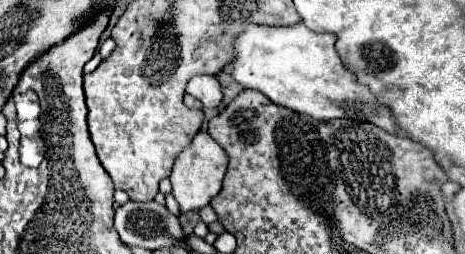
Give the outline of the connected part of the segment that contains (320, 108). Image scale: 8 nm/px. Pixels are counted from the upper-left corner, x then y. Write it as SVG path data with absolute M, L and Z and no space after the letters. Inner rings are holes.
M248 23L234 39L230 75L244 89L260 91L272 103L306 113L318 121L348 117L374 123L388 133L400 133L388 113L388 107L378 105L372 93L368 93L368 89L360 85L342 65L334 41L336 35L314 33L304 23L284 27Z

